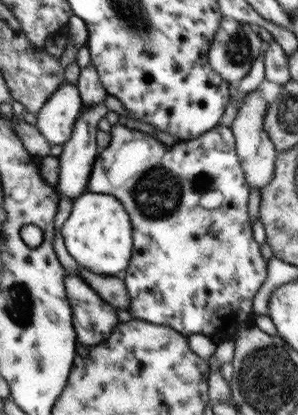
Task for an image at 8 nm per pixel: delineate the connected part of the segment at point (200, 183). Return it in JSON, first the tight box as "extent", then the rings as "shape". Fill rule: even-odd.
{"extent":[87,123,267,340],"shape":[[[120,123],[111,126],[111,141],[94,161],[87,190],[93,193],[115,196],[129,214],[133,228],[134,247],[127,270],[121,276],[127,286],[131,300],[127,310],[132,314],[134,319],[148,321],[157,325],[168,325],[171,329],[177,330],[185,337],[191,334],[203,334],[211,340],[214,334],[220,334],[220,332],[224,334],[226,332],[226,338],[228,338],[228,336],[236,336],[236,332],[240,331],[240,328],[246,328],[248,318],[250,318],[254,307],[253,300],[255,294],[267,277],[267,262],[263,259],[261,246],[252,237],[251,221],[247,209],[250,189],[251,187],[246,182],[245,173],[236,154],[235,138],[230,127],[219,124],[212,130],[201,134],[198,138],[168,146],[159,139],[156,139],[154,135],[130,129],[124,125],[120,125]],[[208,192],[220,192],[220,196],[222,196],[222,202],[216,206],[215,210],[202,206],[202,198]]]}

